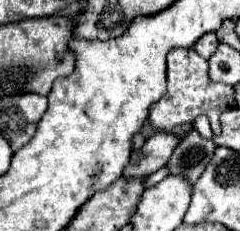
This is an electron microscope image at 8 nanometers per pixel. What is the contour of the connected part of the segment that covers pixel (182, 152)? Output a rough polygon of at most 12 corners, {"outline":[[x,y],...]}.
{"outline":[[197,130],[183,136],[167,166],[195,184],[215,144]]}

